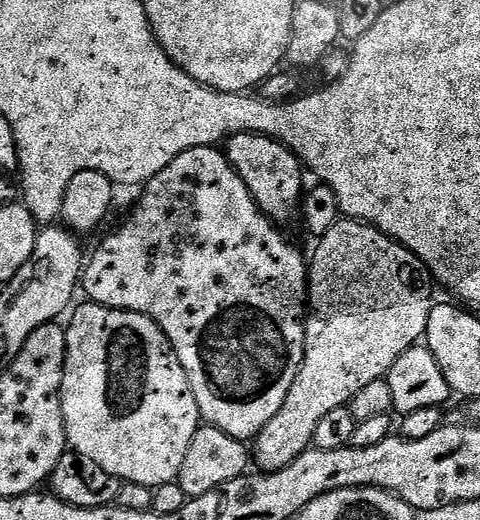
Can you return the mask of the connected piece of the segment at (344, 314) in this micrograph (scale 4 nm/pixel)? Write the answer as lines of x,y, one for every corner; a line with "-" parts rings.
340,219
333,231
318,238
316,245
319,246
315,254
310,254
307,271
309,308
305,313
303,362
297,371
297,379
293,379
289,395
285,395
285,403
281,403
281,411
277,411
277,415
265,423
253,441
254,464
269,473
293,463
297,455
312,448
317,427
321,419
329,415
329,411
350,406
353,395
357,395
361,387
384,380
400,355
410,345
420,344
424,340
431,307
436,300
431,290
433,278
425,263
421,263
413,251
385,235
375,225

